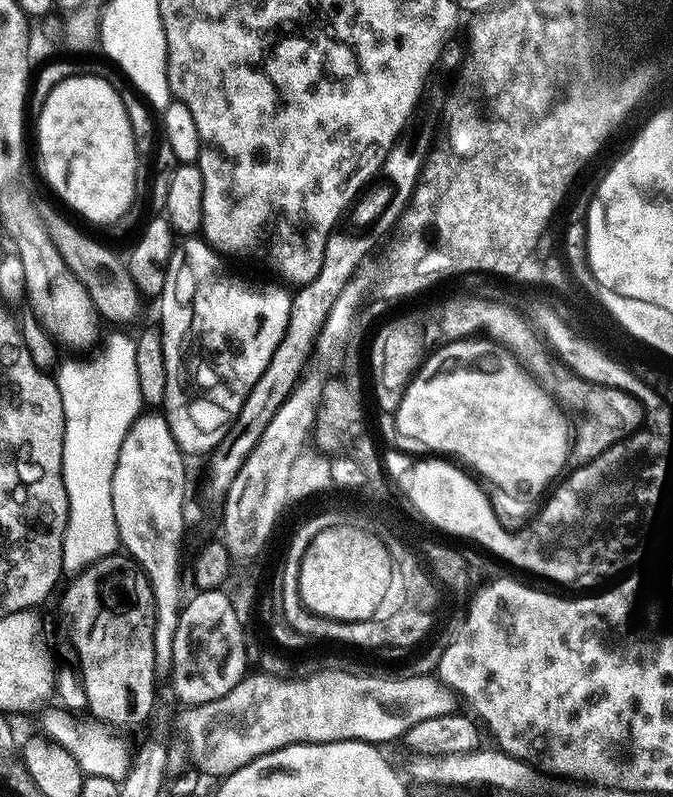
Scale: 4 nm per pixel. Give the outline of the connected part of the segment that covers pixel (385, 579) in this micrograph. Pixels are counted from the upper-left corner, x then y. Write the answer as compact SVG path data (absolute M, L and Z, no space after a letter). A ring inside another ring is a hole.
M342 524L319 532L305 552L306 559L300 564L298 573L300 600L305 608L313 615L326 620L369 620L374 610L378 610L378 602L382 602L382 597L386 594L386 586L390 586L392 559L386 545L374 533L357 528L353 524Z

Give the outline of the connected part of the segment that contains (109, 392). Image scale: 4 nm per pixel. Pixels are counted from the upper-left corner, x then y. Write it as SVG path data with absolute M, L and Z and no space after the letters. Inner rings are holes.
M90 362L59 365L60 373L54 376L60 387L64 407L64 441L62 442L62 478L68 499L68 521L62 542L62 566L67 575L79 577L99 560L107 561L121 547L118 526L115 524L114 502L111 501L111 480L118 462L123 439L142 410L139 386L108 386L94 384L96 374L90 370Z

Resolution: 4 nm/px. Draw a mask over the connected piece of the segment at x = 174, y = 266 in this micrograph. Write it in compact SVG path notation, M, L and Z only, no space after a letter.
M188 238L184 249L173 251L164 272L169 283L160 304L158 327L164 338L164 361L166 382L162 415L169 424L173 442L181 453L201 452L207 454L224 437L224 430L238 414L246 394L254 390L254 382L262 378L262 370L270 366L270 358L282 342L282 334L288 325L292 296L280 288L251 288L240 280L224 276L225 261L213 252L203 239Z

